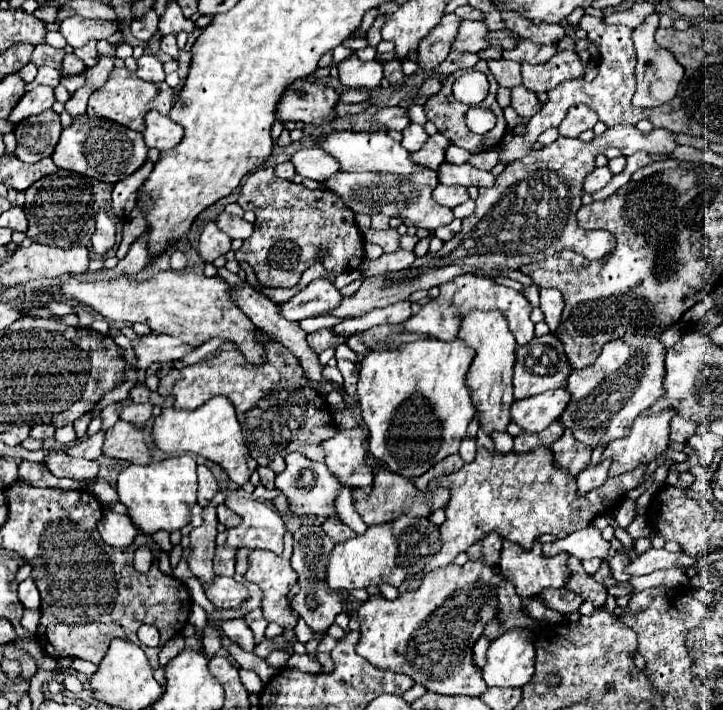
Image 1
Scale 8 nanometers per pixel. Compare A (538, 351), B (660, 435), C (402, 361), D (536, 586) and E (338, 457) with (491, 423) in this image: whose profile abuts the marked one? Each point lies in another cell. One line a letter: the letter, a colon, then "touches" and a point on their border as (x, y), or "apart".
A: touches (513, 373)
B: apart
C: touches (467, 371)
D: apart
E: apart

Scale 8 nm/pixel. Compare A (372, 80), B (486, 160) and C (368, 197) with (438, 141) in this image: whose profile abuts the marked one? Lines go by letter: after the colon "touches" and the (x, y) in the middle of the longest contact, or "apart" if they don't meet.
A: apart
B: apart
C: touches (431, 168)

